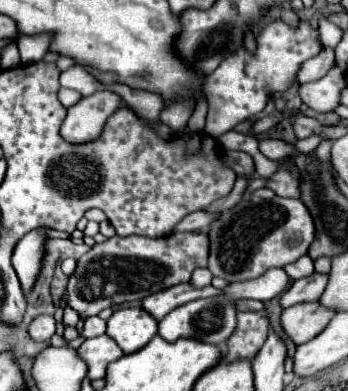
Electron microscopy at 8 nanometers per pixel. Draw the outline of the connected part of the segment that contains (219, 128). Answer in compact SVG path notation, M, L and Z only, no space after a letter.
M300 17L296 27L290 27L282 19L266 23L256 35L256 51L250 53L244 47L238 47L238 51L228 55L216 71L204 77L204 91L210 97L204 133L218 139L244 119L260 113L270 95L288 91L296 83L300 65L310 57L316 57L320 51L322 45L318 41L318 29L314 29L308 19Z

